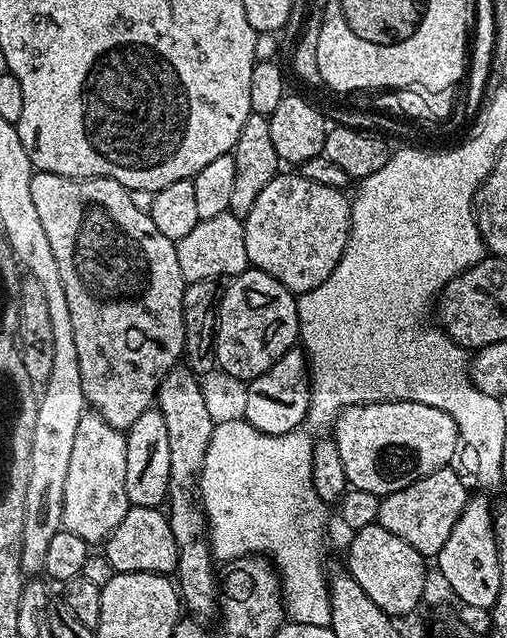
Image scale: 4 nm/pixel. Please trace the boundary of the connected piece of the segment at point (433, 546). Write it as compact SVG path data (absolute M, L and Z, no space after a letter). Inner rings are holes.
M455 467L438 469L409 483L409 487L401 487L401 491L393 491L382 498L377 511L377 524L385 527L389 535L405 539L405 543L409 543L409 547L413 547L413 551L423 558L435 559L441 547L445 547L445 539L449 539L449 531L453 531L453 523L457 523L468 496L467 485L459 478Z

